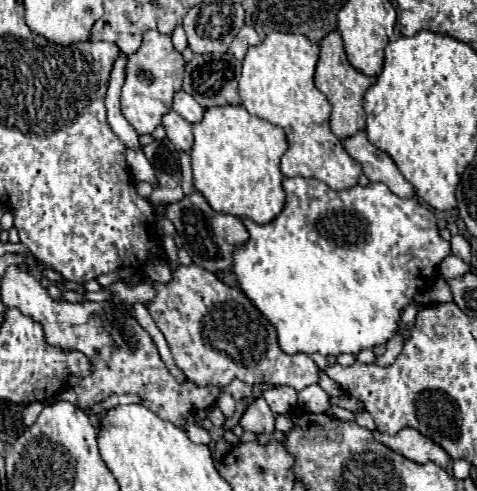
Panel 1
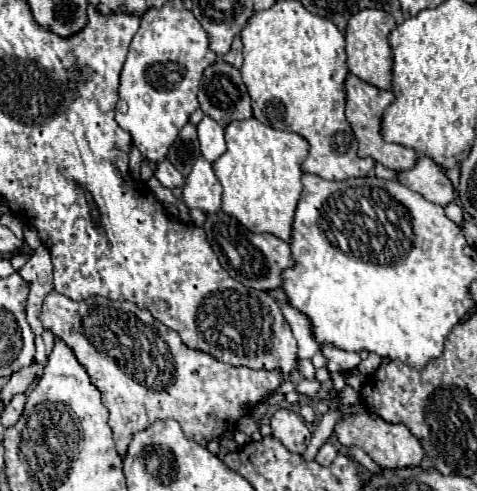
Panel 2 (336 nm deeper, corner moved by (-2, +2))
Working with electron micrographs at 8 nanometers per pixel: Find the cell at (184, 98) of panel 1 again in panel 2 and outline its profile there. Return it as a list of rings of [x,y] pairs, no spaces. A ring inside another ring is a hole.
[[[204,116],[202,122],[196,126],[198,128],[198,140],[200,140],[200,150],[204,160],[208,160],[210,164],[220,158],[220,154],[224,154],[226,150],[226,142],[224,142],[224,128],[220,124],[216,124],[212,118]]]

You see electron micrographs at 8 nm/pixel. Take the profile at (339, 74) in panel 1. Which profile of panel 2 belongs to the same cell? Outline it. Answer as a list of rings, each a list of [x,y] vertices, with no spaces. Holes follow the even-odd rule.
[[[350,74],[346,78],[346,118],[348,122],[352,124],[352,130],[356,134],[356,140],[358,140],[358,154],[362,158],[370,156],[374,158],[376,162],[384,164],[386,168],[392,168],[392,170],[410,170],[412,166],[416,166],[416,158],[418,158],[418,152],[412,150],[412,148],[406,148],[406,146],[400,146],[400,144],[390,144],[390,142],[384,142],[384,138],[380,136],[380,124],[382,124],[382,116],[384,116],[384,110],[396,100],[396,96],[388,90],[380,90],[360,78],[356,78],[354,74]]]

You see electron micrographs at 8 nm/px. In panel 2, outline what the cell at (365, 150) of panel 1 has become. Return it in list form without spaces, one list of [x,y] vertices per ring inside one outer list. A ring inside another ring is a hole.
[[[420,156],[412,170],[398,172],[398,180],[434,204],[446,206],[454,200],[454,186],[450,178],[446,176],[444,168],[428,156]]]

